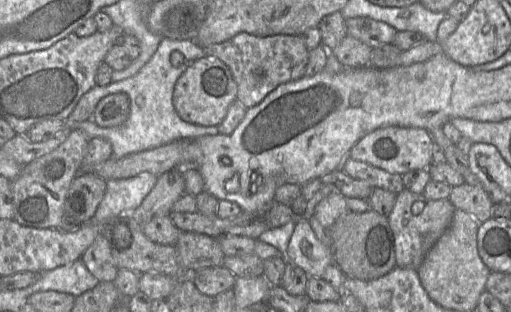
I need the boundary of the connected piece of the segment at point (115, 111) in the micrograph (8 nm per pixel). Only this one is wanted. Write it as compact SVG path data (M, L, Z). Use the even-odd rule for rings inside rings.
M111 94L98 102L92 120L99 127L116 127L127 120L129 110L130 99L127 94Z

